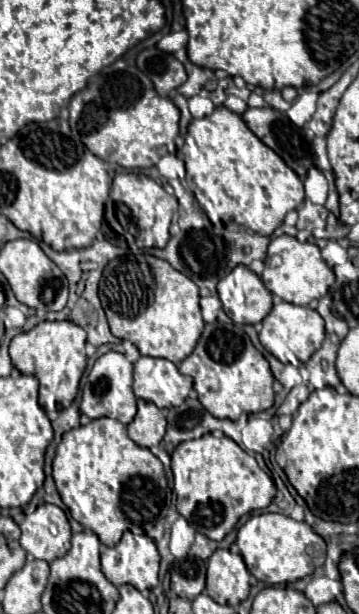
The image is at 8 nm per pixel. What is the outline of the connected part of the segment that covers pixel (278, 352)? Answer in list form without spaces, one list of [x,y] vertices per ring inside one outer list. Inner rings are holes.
[[[290,302],[276,304],[270,310],[270,314],[262,320],[262,330],[260,330],[262,346],[283,364],[292,364],[293,357],[302,363],[306,362],[320,348],[324,336],[326,336],[326,330],[324,330],[322,316],[308,306],[296,306]]]

